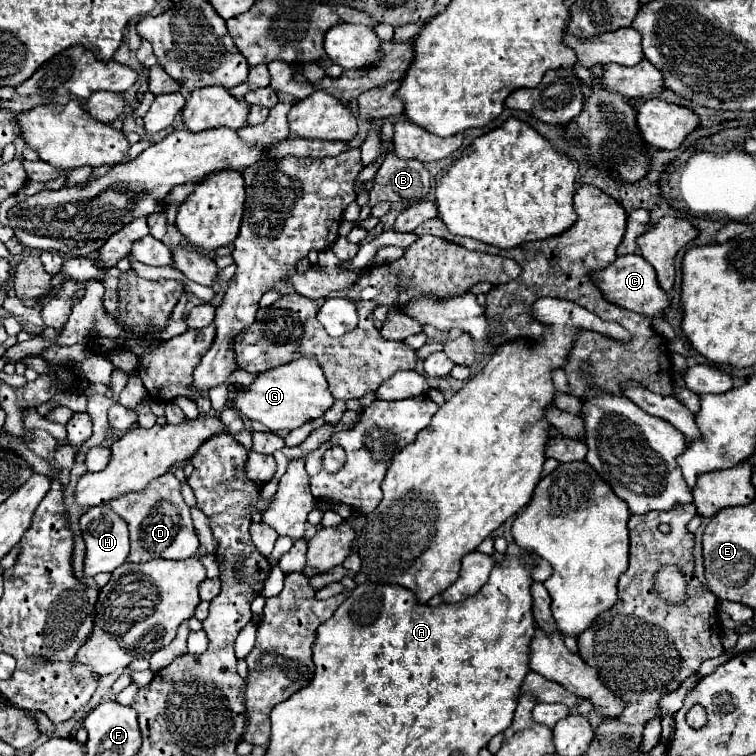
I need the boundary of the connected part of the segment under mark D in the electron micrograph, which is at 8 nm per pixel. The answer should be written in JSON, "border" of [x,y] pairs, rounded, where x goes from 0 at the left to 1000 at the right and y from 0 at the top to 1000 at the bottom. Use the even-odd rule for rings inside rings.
{"border":[[[229,626],[202,634],[189,649],[173,649],[144,665],[152,679],[157,679],[171,694],[173,734],[171,742],[192,745],[197,739],[250,739],[261,731],[263,713],[255,700],[253,676],[239,655],[239,639]]]}

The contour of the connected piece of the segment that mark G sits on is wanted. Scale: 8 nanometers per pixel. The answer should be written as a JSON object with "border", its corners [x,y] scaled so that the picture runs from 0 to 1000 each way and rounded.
{"border":[[[398,472],[393,478],[385,478],[380,483],[340,496],[340,501],[335,504],[335,509],[327,512],[327,517],[311,517],[308,541],[313,541],[319,549],[324,549],[332,557],[348,560],[358,570],[369,570],[369,567],[385,570],[403,562],[406,557],[427,552],[430,544],[440,538],[440,533],[443,525],[433,512],[433,501],[422,480],[417,480],[417,475]]]}

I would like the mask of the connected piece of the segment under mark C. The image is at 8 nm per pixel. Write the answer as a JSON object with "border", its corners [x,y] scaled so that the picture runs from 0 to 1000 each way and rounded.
{"border":[[[848,337],[816,340],[813,348],[808,348],[803,356],[795,356],[795,358],[790,358],[784,364],[784,374],[798,385],[803,398],[808,398],[808,401],[813,401],[819,406],[835,409],[840,414],[851,414],[858,422],[877,419],[882,406],[885,406],[885,401],[888,401],[882,388],[869,374],[866,356]]]}

